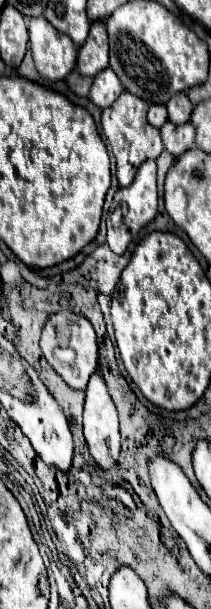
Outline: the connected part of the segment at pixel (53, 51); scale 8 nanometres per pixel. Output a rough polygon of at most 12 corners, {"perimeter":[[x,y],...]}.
{"perimeter":[[43,16],[29,18],[35,68],[49,82],[63,80],[77,48]]}

